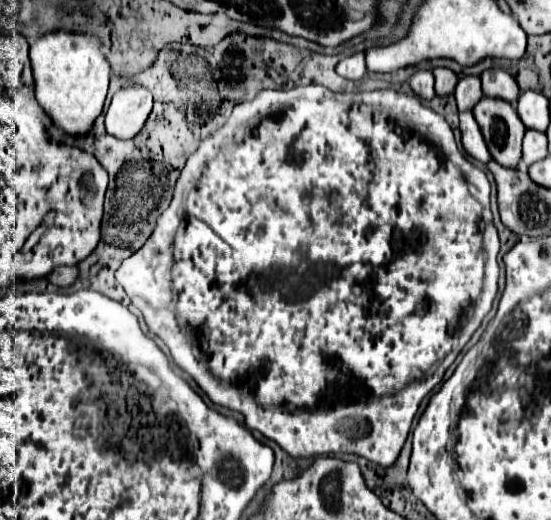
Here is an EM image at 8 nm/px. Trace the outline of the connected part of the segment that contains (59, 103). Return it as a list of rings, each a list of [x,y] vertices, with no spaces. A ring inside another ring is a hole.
[[[54,28],[30,44],[30,60],[40,106],[68,134],[86,134],[104,108],[110,80],[110,64],[100,38]]]

